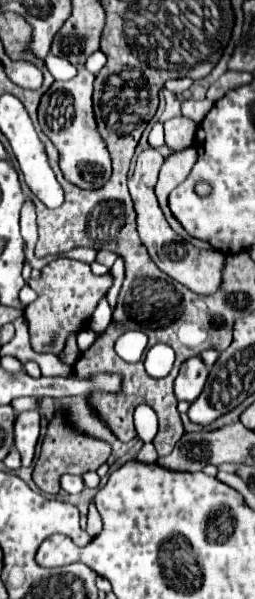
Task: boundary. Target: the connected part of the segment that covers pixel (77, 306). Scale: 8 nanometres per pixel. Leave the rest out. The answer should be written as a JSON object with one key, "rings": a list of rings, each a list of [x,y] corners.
{"rings":[[[60,257],[41,269],[40,280],[30,280],[30,286],[36,290],[38,298],[26,306],[24,316],[30,326],[30,344],[34,352],[62,352],[66,346],[66,338],[70,334],[78,334],[88,326],[92,312],[100,298],[112,286],[112,276],[96,276],[92,274],[89,264]]]}

